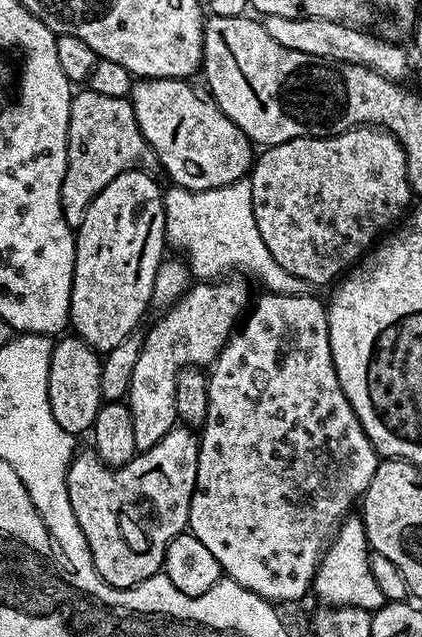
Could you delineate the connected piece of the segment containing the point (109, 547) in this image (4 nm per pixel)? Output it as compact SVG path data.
M174 426L157 444L150 446L150 450L137 452L130 462L120 468L103 464L96 451L87 451L77 451L68 468L68 497L74 510L74 518L78 518L78 526L82 526L86 546L100 577L115 588L135 588L137 584L157 575L163 569L166 546L170 546L170 542L179 532L188 528L200 441L191 427Z

